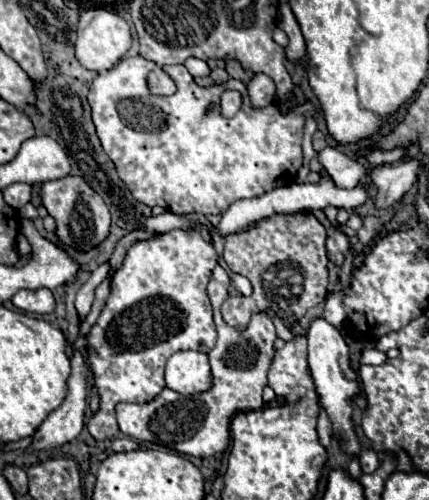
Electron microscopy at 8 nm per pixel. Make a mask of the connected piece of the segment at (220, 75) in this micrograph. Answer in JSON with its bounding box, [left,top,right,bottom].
[196,65,228,87]

